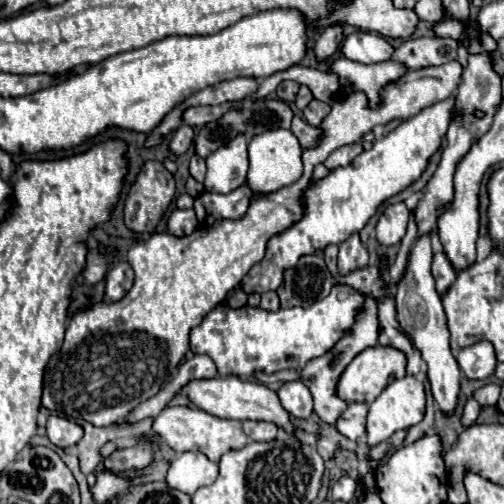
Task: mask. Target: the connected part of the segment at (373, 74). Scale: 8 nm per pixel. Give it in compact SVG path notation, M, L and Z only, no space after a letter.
M338 57L336 63L332 63L330 71L334 71L340 77L344 95L350 95L352 91L364 91L368 95L370 107L376 107L380 103L378 91L386 83L400 79L406 73L406 67L400 67L400 63L392 61L364 65L346 57Z

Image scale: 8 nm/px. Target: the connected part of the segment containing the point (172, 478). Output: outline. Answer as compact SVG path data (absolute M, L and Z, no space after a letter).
M186 451L170 463L166 481L172 489L192 495L196 489L214 483L216 477L218 477L216 463L212 463L206 455L200 455L198 451Z

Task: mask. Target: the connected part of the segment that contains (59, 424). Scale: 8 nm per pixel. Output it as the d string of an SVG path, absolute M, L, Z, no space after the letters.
M52 415L48 419L46 429L48 429L48 439L56 447L62 447L62 449L76 445L82 439L82 427L78 423L74 423L74 421L64 419L64 417Z

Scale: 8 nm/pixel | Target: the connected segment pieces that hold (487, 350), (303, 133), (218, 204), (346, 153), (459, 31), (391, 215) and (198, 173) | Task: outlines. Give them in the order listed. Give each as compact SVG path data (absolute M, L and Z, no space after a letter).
M478 341L458 351L456 361L468 379L486 379L496 369L496 353L490 341Z
M294 117L294 119L292 119L292 133L298 137L298 141L300 141L300 145L302 145L304 149L314 147L316 141L320 139L320 129L318 129L318 127L312 127L310 123L306 123L306 121L300 119L300 117Z
M244 183L242 187L238 187L236 191L228 193L228 195L220 195L220 193L202 193L200 195L206 213L214 215L216 219L240 219L244 217L250 199L252 199L252 189L248 187L248 183Z
M354 143L354 145L344 145L340 149L336 149L334 153L330 153L330 157L324 161L324 165L328 169L338 169L338 167L346 167L352 163L352 159L356 155L360 155L364 149L360 143Z
M446 19L446 21L440 21L438 25L434 25L434 35L436 37L450 37L450 39L460 39L464 37L466 33L466 27L458 21L458 19Z
M394 203L384 209L384 213L378 219L376 225L376 239L382 245L396 245L402 241L406 235L406 225L408 225L410 211L406 209L404 203Z
M194 155L194 157L190 159L190 175L192 175L196 181L202 181L202 179L204 179L204 171L206 171L204 159L198 157L198 155Z

